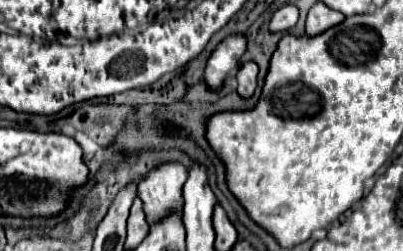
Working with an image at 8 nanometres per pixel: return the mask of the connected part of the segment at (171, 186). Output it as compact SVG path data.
M162 165L148 173L148 177L138 185L138 197L144 203L148 225L156 225L172 213L182 211L182 187L186 177L188 171L182 165Z

